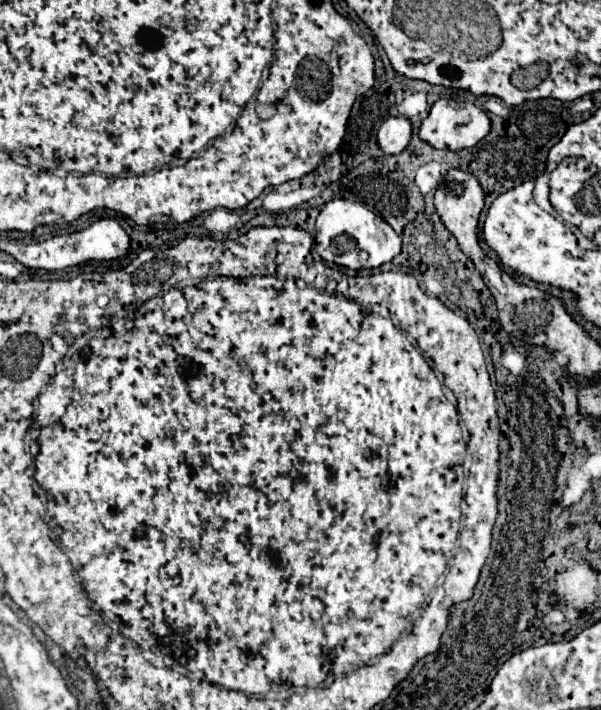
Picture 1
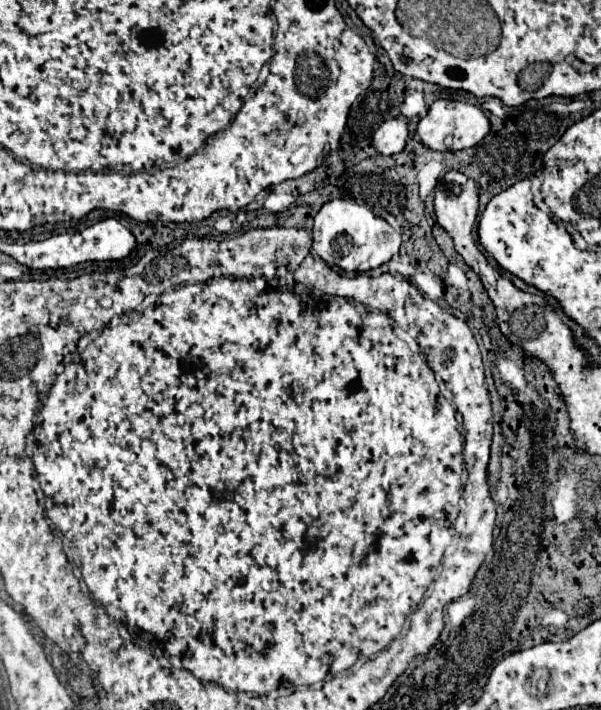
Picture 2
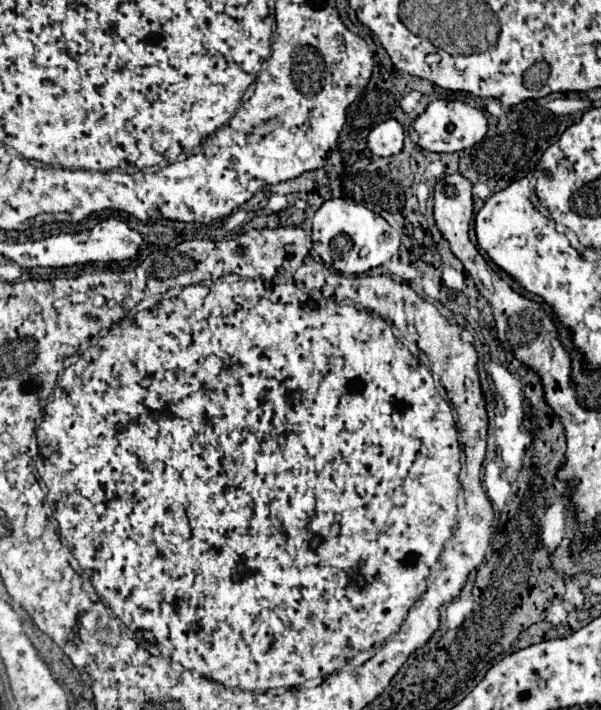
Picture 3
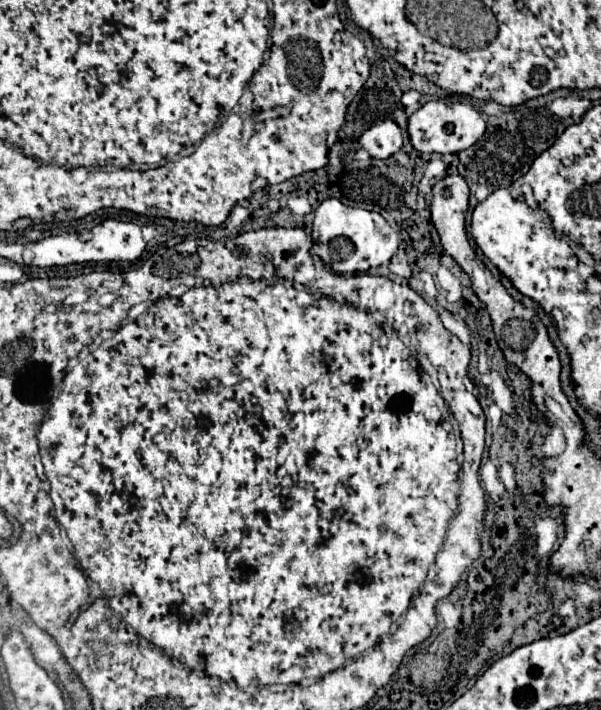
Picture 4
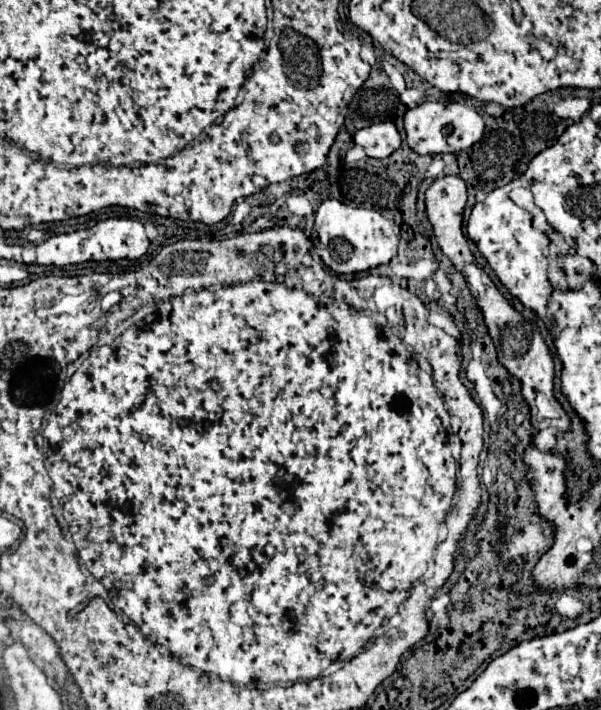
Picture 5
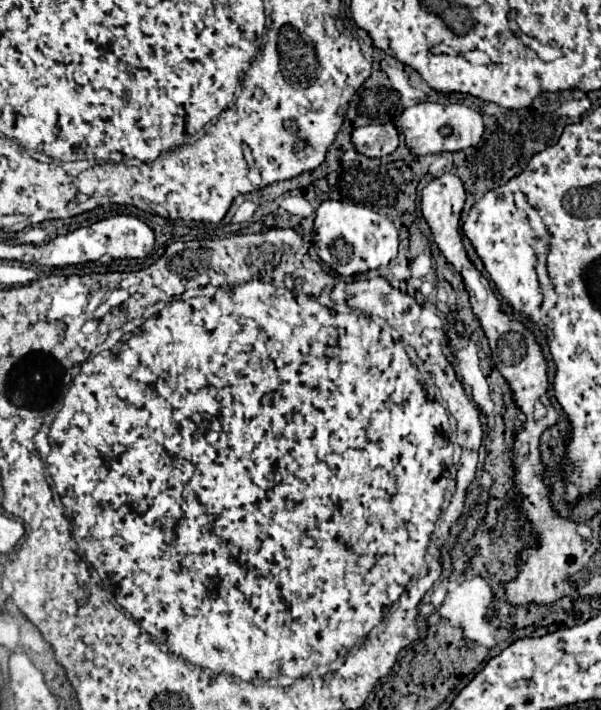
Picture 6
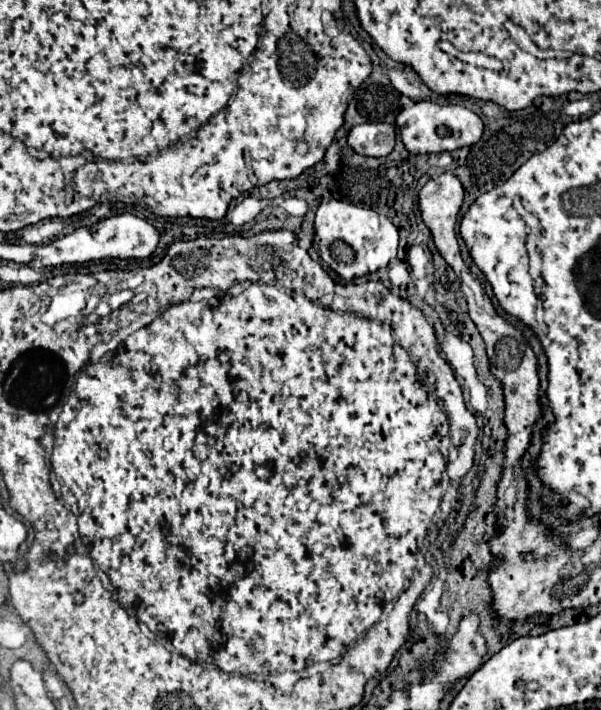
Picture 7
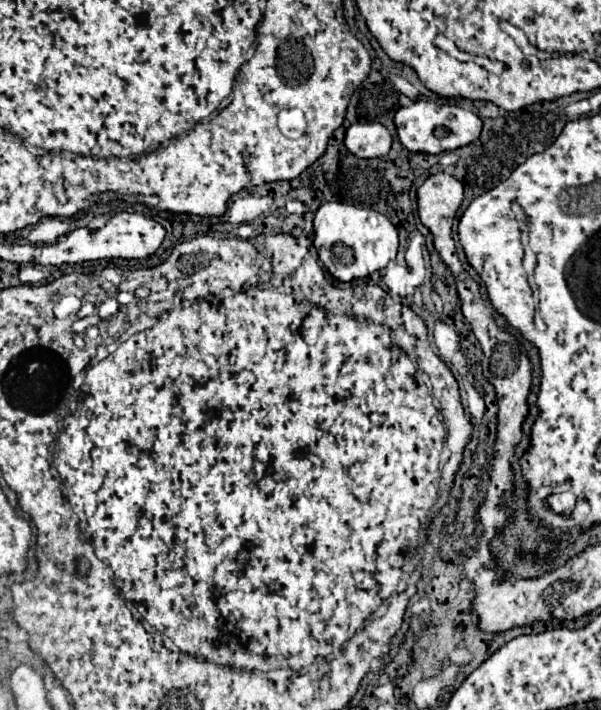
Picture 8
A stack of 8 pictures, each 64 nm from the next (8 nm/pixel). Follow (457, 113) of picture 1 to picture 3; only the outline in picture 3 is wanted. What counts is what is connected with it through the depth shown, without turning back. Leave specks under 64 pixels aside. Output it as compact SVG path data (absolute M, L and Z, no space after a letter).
M436 100L426 106L426 110L412 122L412 128L418 132L418 146L428 152L460 152L472 148L486 136L488 122L482 110L468 106L458 100Z

